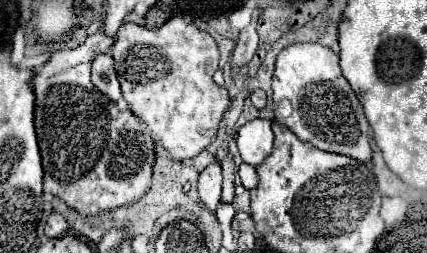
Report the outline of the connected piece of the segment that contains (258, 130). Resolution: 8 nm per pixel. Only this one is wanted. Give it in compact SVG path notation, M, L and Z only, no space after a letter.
M255 119L245 123L237 133L241 159L253 167L261 165L273 149L273 131L269 119Z

